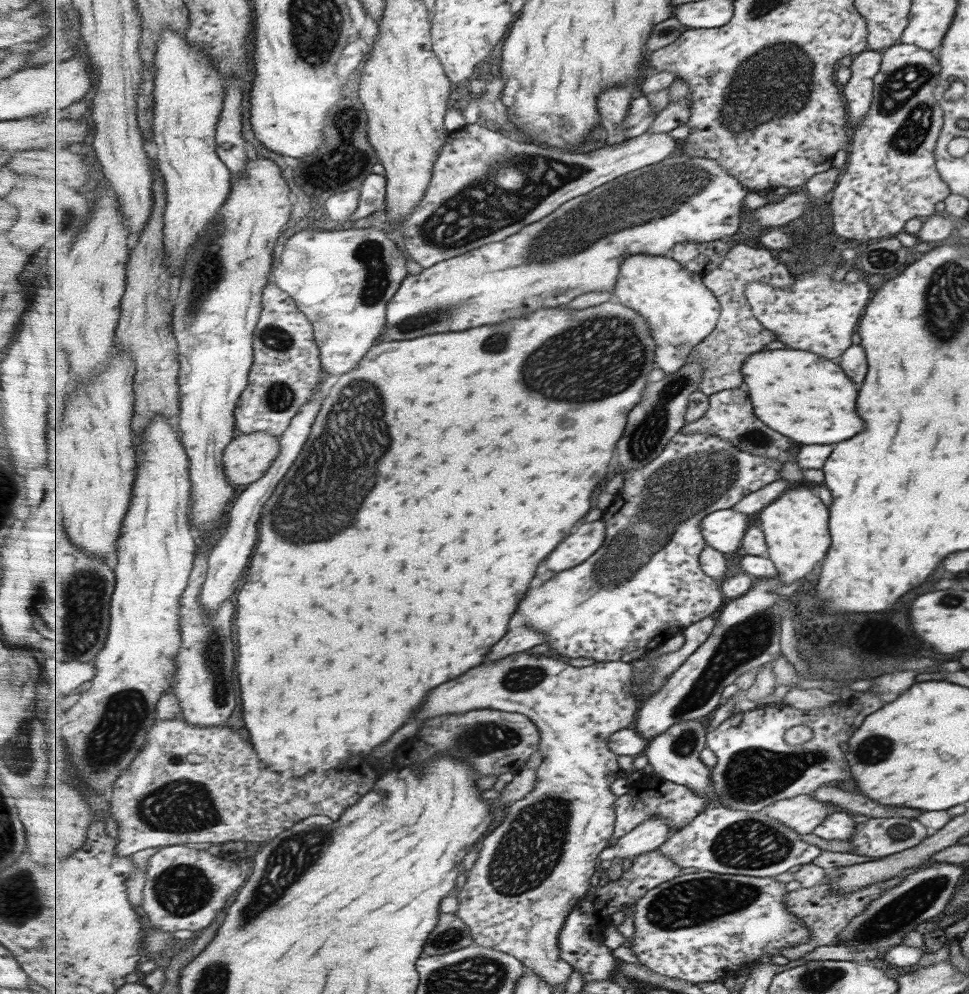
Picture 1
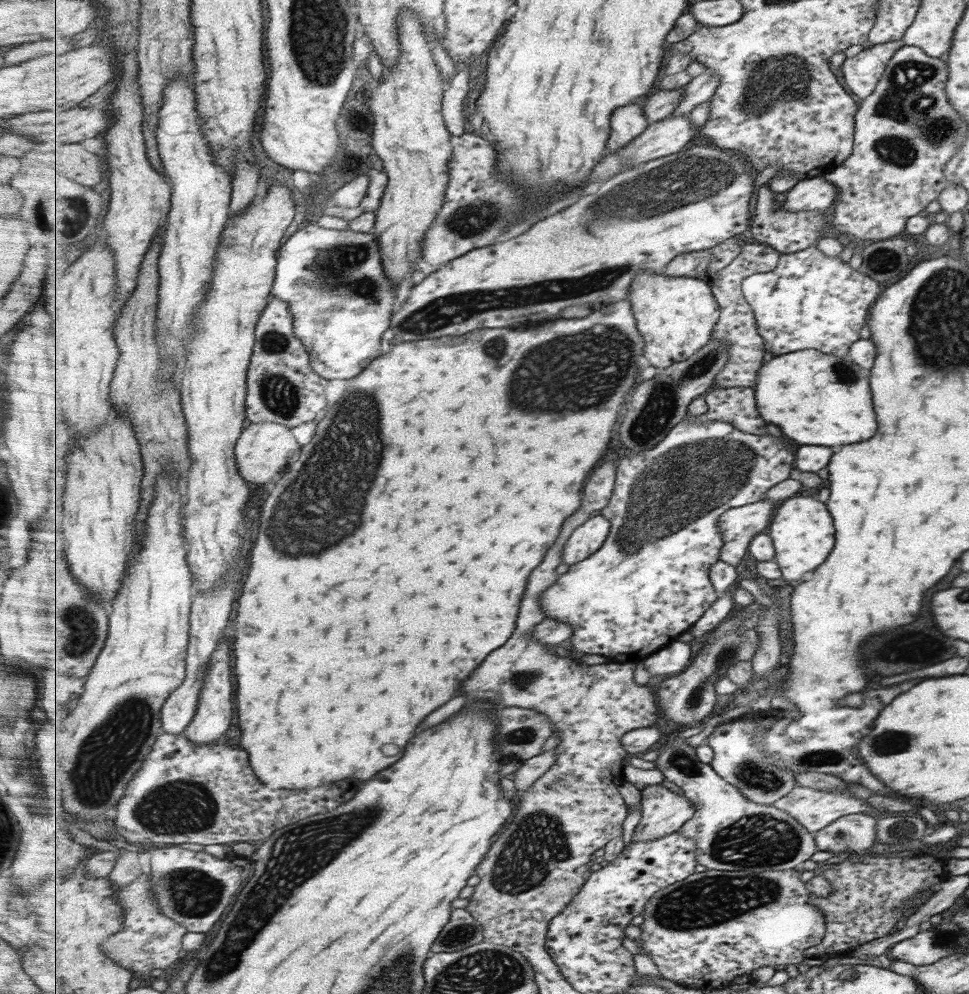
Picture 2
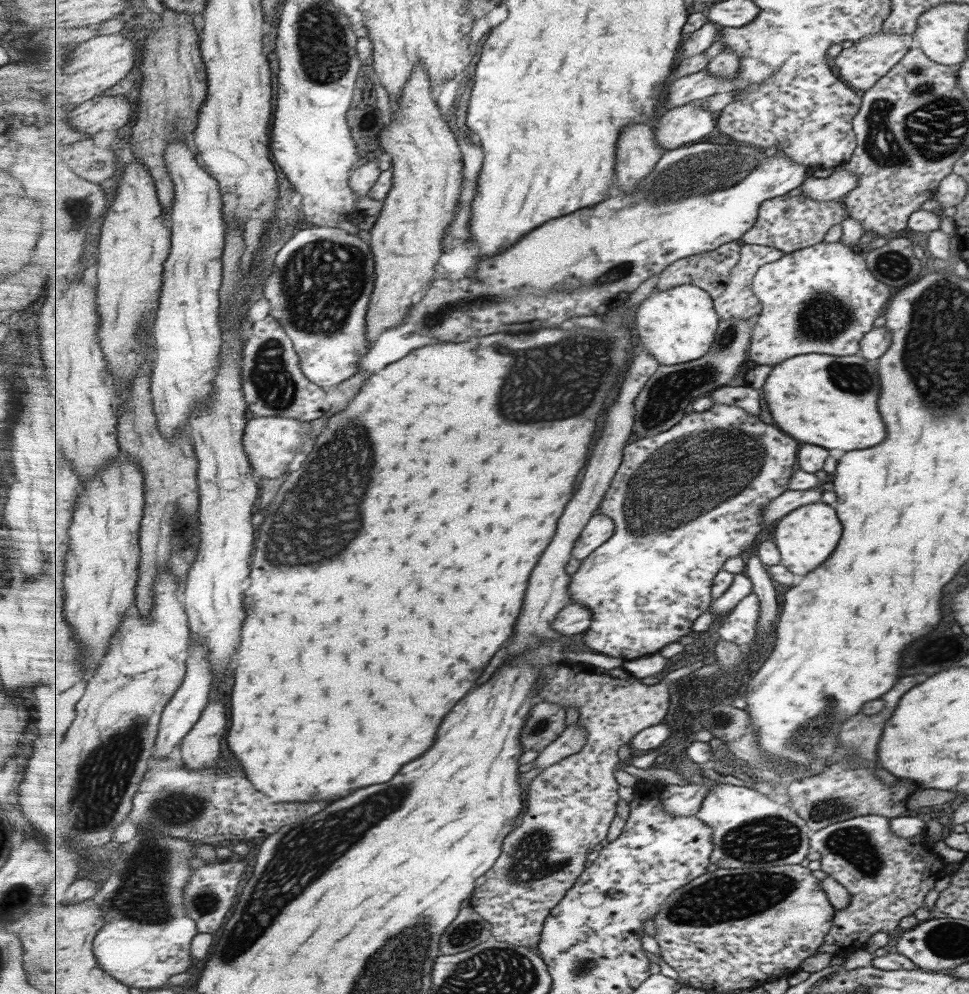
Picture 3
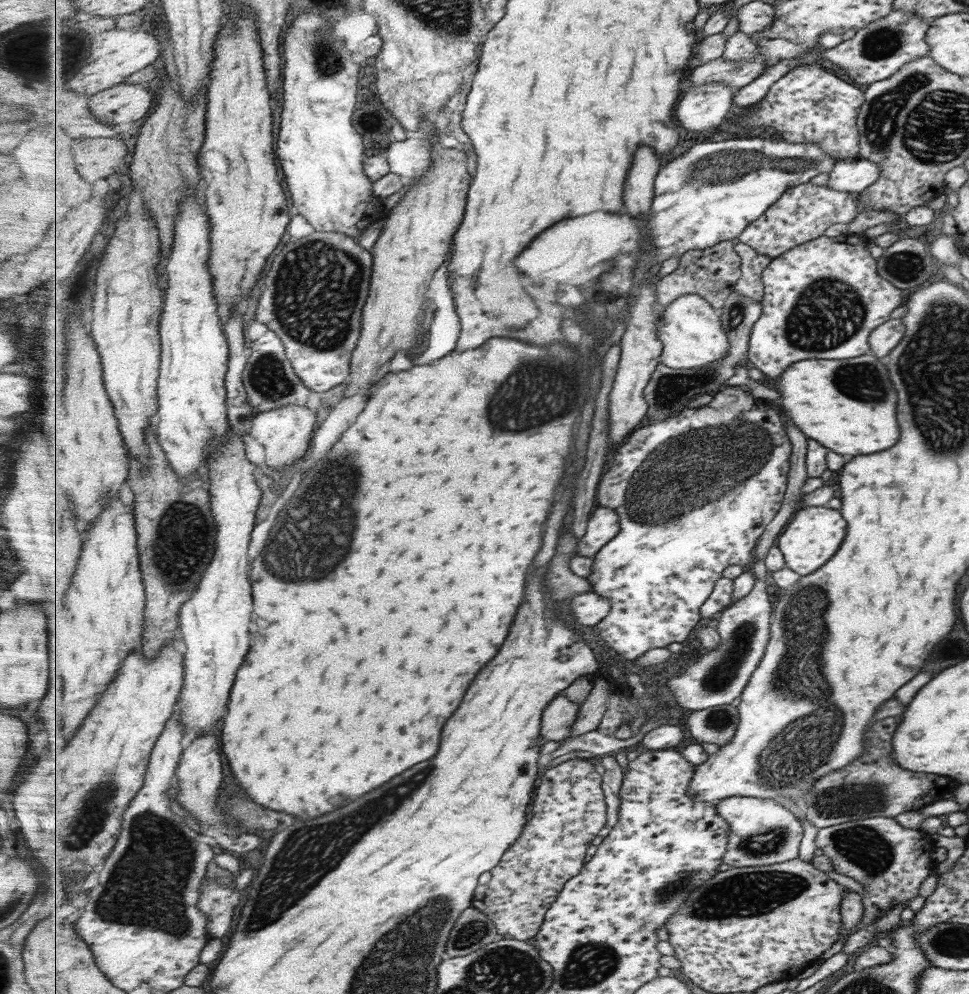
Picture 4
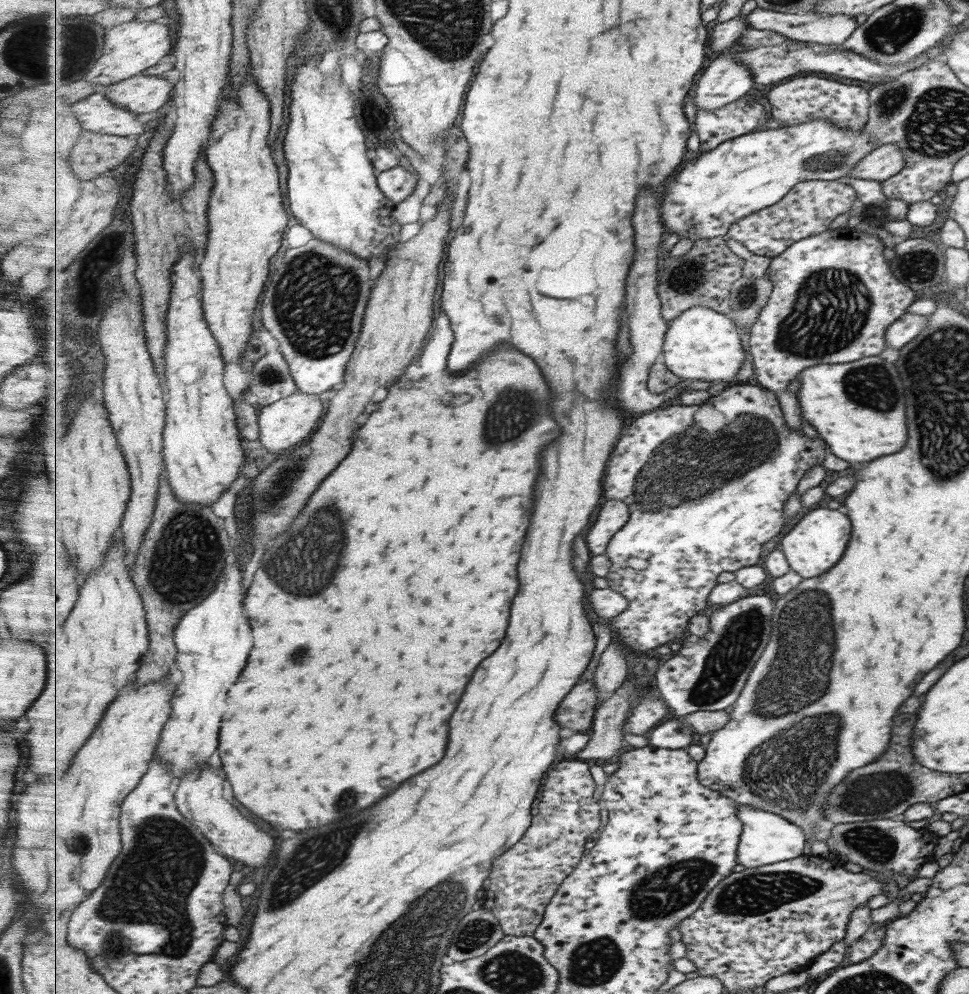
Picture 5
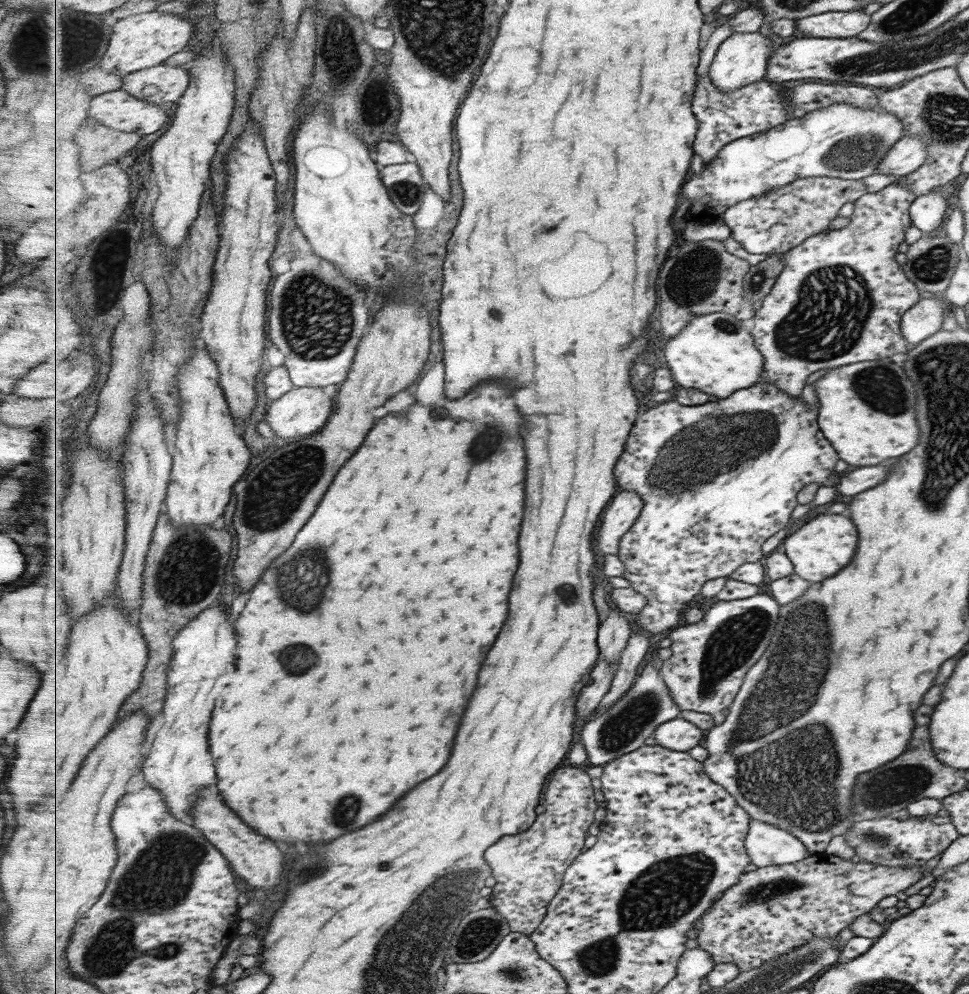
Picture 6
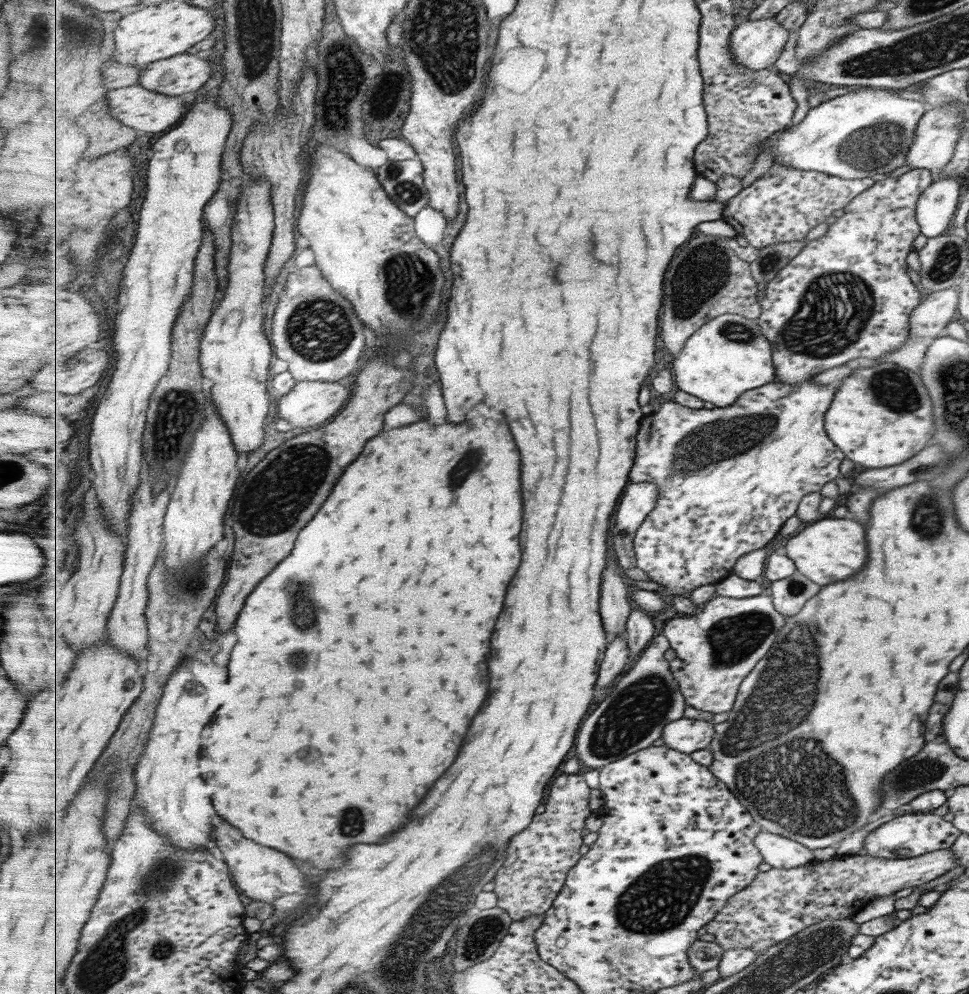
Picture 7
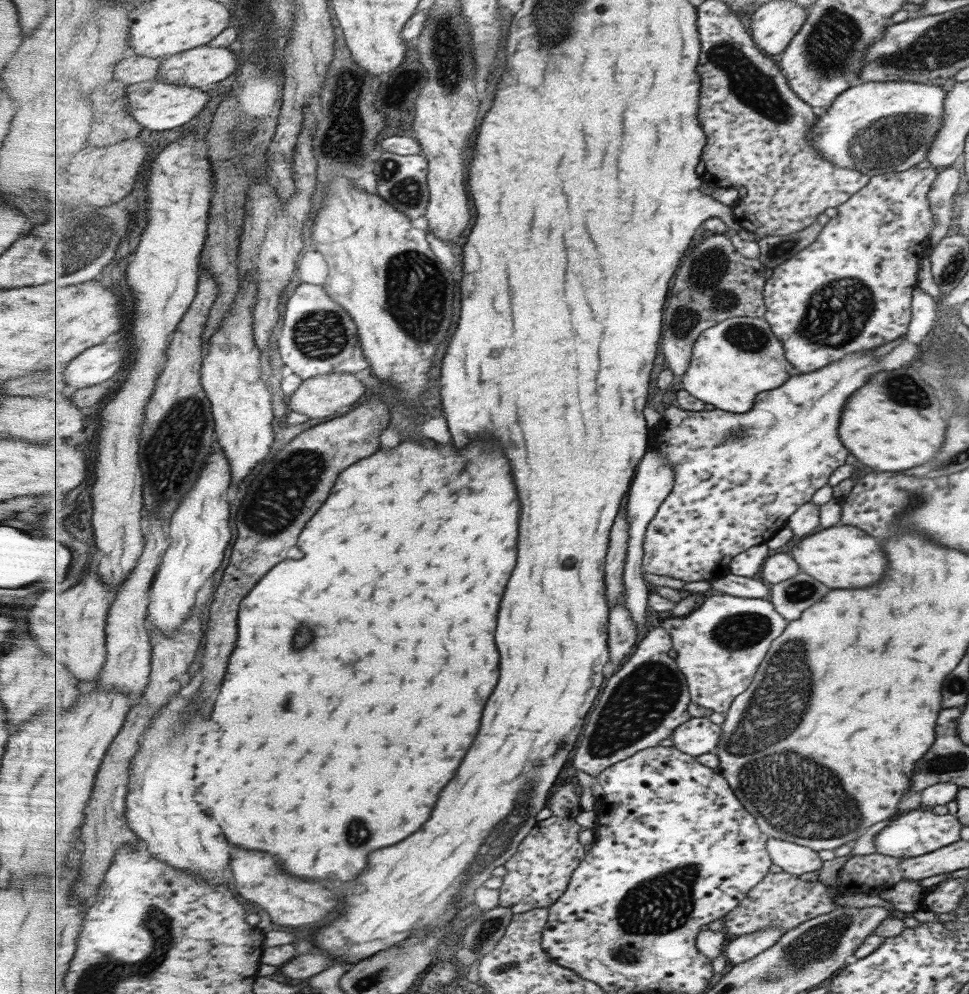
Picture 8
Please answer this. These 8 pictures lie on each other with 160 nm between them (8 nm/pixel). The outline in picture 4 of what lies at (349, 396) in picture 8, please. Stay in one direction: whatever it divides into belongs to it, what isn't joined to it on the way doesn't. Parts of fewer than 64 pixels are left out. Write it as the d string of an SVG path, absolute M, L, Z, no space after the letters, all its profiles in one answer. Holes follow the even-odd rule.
M289 404L275 410L258 413L252 422L249 434L265 447L266 464L271 468L283 470L309 452L315 424L317 424L315 410L307 406Z

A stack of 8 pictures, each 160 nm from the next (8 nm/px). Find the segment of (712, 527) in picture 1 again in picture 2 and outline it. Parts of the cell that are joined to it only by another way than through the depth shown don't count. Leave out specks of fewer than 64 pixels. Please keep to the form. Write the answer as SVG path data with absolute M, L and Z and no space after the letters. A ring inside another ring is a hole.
M783 500L759 501L733 509L720 518L720 531L724 535L724 548L720 560L737 566L749 553L754 536L769 528L777 508Z

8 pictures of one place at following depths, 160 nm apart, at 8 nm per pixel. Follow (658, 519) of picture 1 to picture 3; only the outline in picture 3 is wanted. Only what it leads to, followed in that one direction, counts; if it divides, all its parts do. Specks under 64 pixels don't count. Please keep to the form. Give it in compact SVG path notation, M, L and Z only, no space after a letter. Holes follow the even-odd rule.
M714 404L711 409L705 412L691 410L683 420L677 423L677 430L673 428L673 430L669 429L661 434L641 438L625 447L622 467L617 471L616 477L601 503L601 513L609 515L615 521L616 533L603 546L600 546L595 553L582 561L580 567L572 574L572 602L584 604L592 612L591 626L582 638L584 644L599 653L613 658L621 658L623 661L641 658L646 654L659 653L661 648L665 648L667 644L677 642L679 638L683 638L689 632L694 631L696 620L710 610L712 606L712 588L717 574L723 570L724 564L730 558L747 554L745 550L749 549L749 546L757 540L755 534L759 534L763 527L767 525L764 522L765 508L769 506L771 501L775 501L777 497L781 497L784 492L789 490L789 483L794 472L796 472L795 464L799 461L797 440L783 434L779 428L775 428L771 424L763 424L757 416L749 414L747 410L739 406ZM719 416L727 418L727 426L719 428L715 424L715 420L719 420ZM681 428L701 428L701 432L687 434L685 438L681 438L681 436L675 438L677 430L681 430ZM661 436L673 436L673 438L669 442L661 444Z

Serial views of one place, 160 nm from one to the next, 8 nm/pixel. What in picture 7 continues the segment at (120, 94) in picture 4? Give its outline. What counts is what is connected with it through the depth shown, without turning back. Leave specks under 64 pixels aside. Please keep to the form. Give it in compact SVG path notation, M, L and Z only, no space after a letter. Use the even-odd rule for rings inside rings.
M184 54L160 60L146 65L143 73L140 74L140 85L148 87L149 90L160 92L161 94L169 94L173 96L181 96L187 92L197 92L201 86L211 78L211 64L207 61L205 54L189 55Z

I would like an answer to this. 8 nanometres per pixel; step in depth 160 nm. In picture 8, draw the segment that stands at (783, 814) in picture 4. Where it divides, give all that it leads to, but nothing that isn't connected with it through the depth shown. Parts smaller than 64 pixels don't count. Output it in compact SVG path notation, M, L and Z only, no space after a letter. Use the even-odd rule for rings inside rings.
M769 837L768 850L773 864L780 866L785 872L801 876L821 868L822 861L817 852L807 846Z

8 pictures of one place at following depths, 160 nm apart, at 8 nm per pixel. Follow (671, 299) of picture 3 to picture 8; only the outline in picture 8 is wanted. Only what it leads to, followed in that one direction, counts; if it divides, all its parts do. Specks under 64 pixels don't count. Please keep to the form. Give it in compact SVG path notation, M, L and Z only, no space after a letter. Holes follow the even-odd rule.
M736 316L700 334L688 373L681 381L682 388L695 398L714 408L743 414L756 404L757 394L779 388L797 375L801 373L789 362L783 342L764 316Z

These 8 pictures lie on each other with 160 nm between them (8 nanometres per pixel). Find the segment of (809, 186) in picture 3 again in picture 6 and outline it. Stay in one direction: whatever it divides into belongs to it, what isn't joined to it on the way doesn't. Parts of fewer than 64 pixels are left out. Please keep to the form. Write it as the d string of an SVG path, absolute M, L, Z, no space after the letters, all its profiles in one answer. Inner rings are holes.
M904 135L887 149L876 164L876 173L902 177L921 166L925 157L926 146L920 136Z

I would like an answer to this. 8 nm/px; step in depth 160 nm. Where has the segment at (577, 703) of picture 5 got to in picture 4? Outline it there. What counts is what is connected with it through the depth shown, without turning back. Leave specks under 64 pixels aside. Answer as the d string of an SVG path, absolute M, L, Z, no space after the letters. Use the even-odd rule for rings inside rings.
M564 694L555 697L548 708L545 709L545 730L543 740L545 742L563 742L573 734L573 726L576 725L577 718L580 716L580 706L571 702Z

